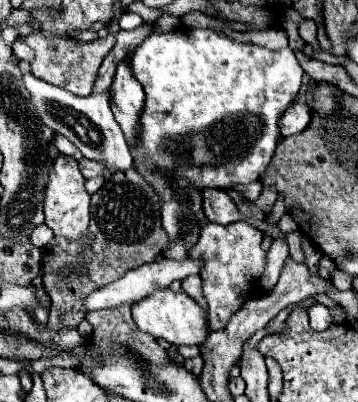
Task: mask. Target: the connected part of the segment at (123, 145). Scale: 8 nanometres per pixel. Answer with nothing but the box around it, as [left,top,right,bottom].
[23,74,133,178]

